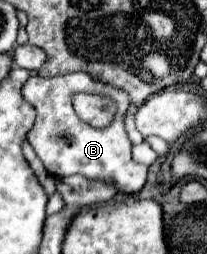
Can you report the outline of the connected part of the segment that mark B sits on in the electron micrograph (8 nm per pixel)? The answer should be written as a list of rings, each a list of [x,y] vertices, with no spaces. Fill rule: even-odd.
[[[69,73],[57,77],[29,77],[23,87],[23,97],[35,107],[37,119],[31,131],[27,133],[27,141],[31,143],[37,157],[45,163],[45,169],[53,177],[69,177],[69,175],[85,175],[89,179],[113,179],[119,189],[125,193],[135,193],[145,185],[147,167],[139,165],[131,157],[131,141],[123,127],[123,115],[129,109],[129,93],[117,89],[109,83],[93,79],[87,73]],[[75,93],[99,93],[109,95],[115,103],[121,103],[121,115],[105,129],[95,129],[83,123],[75,111],[71,97]]]

